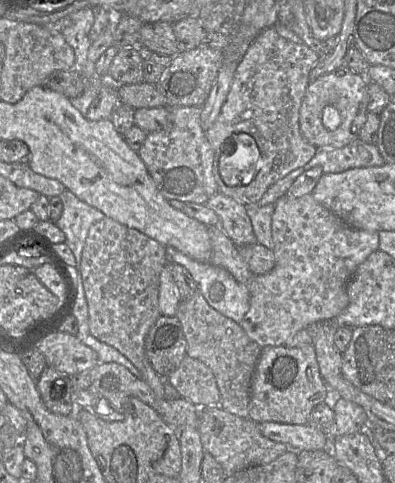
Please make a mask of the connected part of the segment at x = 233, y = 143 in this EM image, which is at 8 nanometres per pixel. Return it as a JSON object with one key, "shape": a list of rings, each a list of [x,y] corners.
{"shape":[[[274,27],[262,30],[251,43],[235,71],[229,93],[218,117],[210,129],[206,131],[206,137],[214,153],[213,175],[218,184],[220,193],[244,205],[255,204],[261,199],[261,197],[271,185],[285,177],[291,171],[303,167],[316,154],[317,148],[309,144],[301,135],[299,125],[299,111],[305,91],[308,84],[310,83],[309,73],[316,65],[318,60],[319,56],[305,43],[296,44],[280,36]]]}

